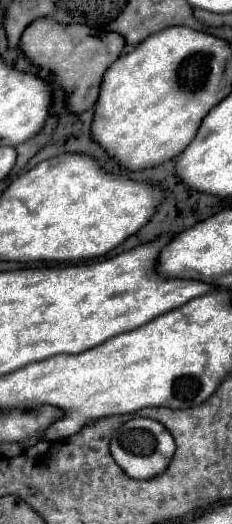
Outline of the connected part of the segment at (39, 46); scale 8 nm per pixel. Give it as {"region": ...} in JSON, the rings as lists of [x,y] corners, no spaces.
{"region":[[[42,17],[28,25],[22,33],[22,49],[38,67],[50,71],[66,89],[68,107],[74,113],[92,109],[102,87],[104,73],[120,57],[126,41],[120,33],[96,35],[88,25],[60,25],[50,17]]]}

